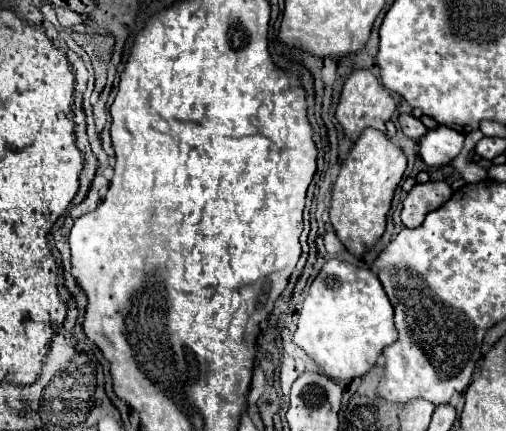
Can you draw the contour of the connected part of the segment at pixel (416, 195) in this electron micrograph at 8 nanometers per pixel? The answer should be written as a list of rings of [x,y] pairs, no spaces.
[[[426,182],[426,184],[416,184],[402,208],[402,222],[408,228],[416,228],[424,222],[426,214],[440,208],[444,202],[448,202],[452,196],[452,188],[446,182]]]

